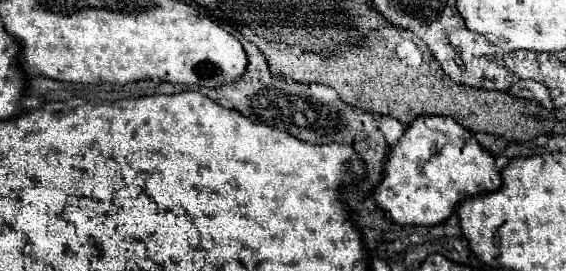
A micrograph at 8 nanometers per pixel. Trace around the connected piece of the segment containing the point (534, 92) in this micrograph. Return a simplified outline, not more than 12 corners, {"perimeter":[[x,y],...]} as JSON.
{"perimeter":[[521,80],[507,92],[517,98],[549,100],[549,90],[533,80]]}

